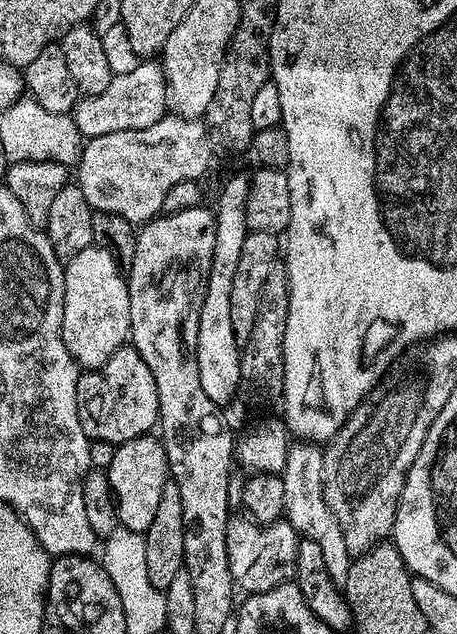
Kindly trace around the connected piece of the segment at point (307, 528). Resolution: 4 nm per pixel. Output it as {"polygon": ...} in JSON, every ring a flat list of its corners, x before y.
{"polygon":[[294,443,289,446,286,466,280,473,284,483,284,513,291,527,320,547,320,555,324,555,324,568,334,584,342,587,346,584,352,555,344,547,343,532,340,531,340,525,336,523,332,511,328,511,328,503,324,499,322,454,323,450,314,443]]}

